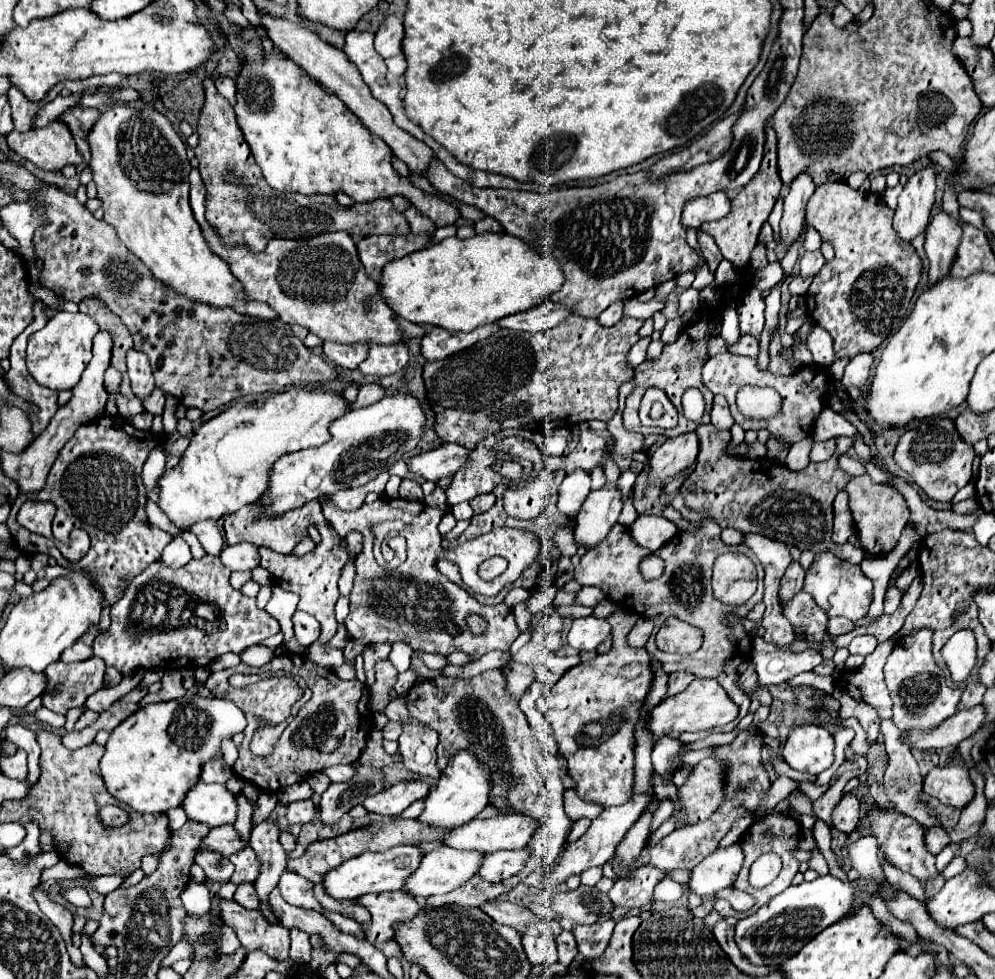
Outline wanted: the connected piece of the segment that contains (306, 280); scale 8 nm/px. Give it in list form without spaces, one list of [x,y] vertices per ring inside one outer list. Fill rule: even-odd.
[[[193,169],[189,177],[195,221],[199,223],[209,249],[229,265],[235,279],[243,285],[247,299],[267,303],[283,323],[299,323],[323,341],[345,345],[395,345],[403,341],[403,329],[397,325],[395,313],[375,297],[377,285],[365,273],[355,241],[349,233],[325,233],[305,241],[271,239],[267,249],[257,255],[249,253],[245,247],[227,249],[205,219],[205,185],[201,183],[199,171]],[[365,299],[371,299],[369,313],[363,309]]]

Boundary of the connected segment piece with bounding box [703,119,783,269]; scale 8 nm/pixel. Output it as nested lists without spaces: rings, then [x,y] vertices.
[[[771,119],[765,123],[765,155],[763,155],[763,163],[757,171],[757,175],[751,179],[749,185],[745,185],[739,195],[735,199],[731,199],[731,211],[729,215],[725,215],[723,219],[717,219],[713,223],[705,223],[703,229],[707,233],[713,235],[717,247],[721,249],[723,257],[729,259],[735,267],[747,267],[749,265],[749,255],[753,251],[753,247],[757,245],[757,237],[761,231],[761,225],[767,221],[779,191],[781,191],[781,179],[777,173],[777,151],[775,151],[775,131],[771,127]]]

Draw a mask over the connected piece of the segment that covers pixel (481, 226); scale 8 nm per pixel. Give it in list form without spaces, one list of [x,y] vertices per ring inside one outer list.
[[[485,217],[475,223],[475,231],[477,233],[503,233],[503,227],[493,217]]]

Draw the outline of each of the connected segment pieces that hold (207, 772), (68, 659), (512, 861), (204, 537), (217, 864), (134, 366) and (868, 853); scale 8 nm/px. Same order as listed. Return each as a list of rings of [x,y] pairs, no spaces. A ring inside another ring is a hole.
[[[221,755],[213,757],[211,761],[207,761],[205,767],[203,767],[203,773],[201,773],[201,779],[205,783],[215,783],[215,781],[217,783],[225,783],[231,777],[233,777],[233,771],[225,765],[225,761],[223,761]]]
[[[77,641],[73,647],[65,649],[65,653],[61,655],[61,661],[65,661],[65,663],[75,663],[75,661],[85,661],[85,659],[89,659],[91,655],[93,655],[91,647],[85,645],[83,641]]]
[[[529,849],[521,851],[497,851],[493,855],[485,855],[479,865],[479,875],[485,881],[497,883],[501,879],[509,879],[525,867],[525,859],[529,859]]]
[[[197,523],[197,525],[191,525],[199,531],[195,531],[195,535],[199,537],[199,542],[205,549],[207,554],[218,556],[223,549],[223,537],[219,533],[219,527],[215,529],[213,523]]]
[[[201,847],[201,851],[195,855],[195,863],[205,871],[209,881],[229,881],[233,875],[233,863],[229,863],[227,857],[223,857],[217,851],[211,851],[209,847]]]
[[[129,349],[129,353],[127,353],[127,375],[129,375],[131,387],[139,399],[145,399],[155,389],[149,359],[141,351]]]
[[[873,835],[861,837],[853,845],[849,845],[849,859],[861,878],[875,879],[879,883],[885,881],[886,877],[877,859],[877,839]]]

